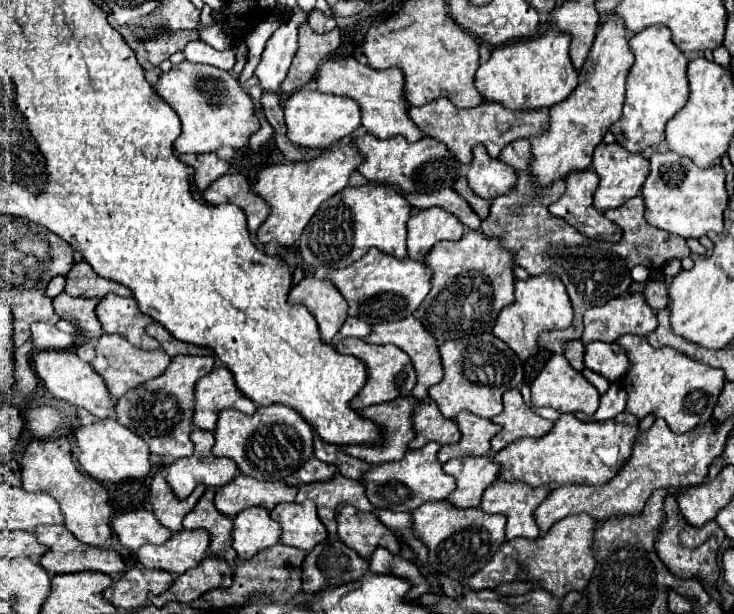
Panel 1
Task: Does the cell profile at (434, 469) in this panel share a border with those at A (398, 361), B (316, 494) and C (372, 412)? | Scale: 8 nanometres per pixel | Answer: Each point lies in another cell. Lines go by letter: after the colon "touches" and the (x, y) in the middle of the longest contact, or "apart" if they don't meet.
A: apart
B: touches (368, 497)
C: touches (391, 460)

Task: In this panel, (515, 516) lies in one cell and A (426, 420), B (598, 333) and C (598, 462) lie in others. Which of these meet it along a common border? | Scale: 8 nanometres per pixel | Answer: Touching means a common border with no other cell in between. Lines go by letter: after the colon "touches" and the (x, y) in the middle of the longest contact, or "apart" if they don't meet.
A: apart
B: apart
C: touches (525, 482)

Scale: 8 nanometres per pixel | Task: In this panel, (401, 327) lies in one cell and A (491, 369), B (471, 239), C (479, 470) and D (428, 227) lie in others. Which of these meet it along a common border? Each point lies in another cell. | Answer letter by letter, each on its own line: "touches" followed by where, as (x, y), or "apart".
A: touches (442, 368)
B: touches (427, 329)
C: apart
D: apart

